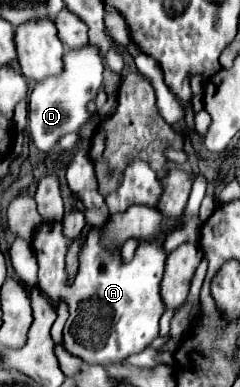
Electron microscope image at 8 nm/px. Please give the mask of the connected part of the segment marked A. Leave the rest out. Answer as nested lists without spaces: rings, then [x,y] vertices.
[[[45,223],[33,237],[33,251],[39,261],[39,287],[43,291],[43,285],[49,283],[55,287],[51,293],[51,301],[57,301],[65,297],[69,305],[69,319],[65,323],[65,335],[63,335],[63,345],[65,349],[79,357],[85,363],[93,365],[117,365],[123,363],[127,357],[141,353],[145,347],[151,345],[151,339],[157,337],[159,333],[159,319],[165,311],[165,303],[161,297],[161,281],[165,275],[165,263],[167,263],[167,251],[163,249],[165,243],[165,233],[157,233],[153,239],[139,239],[139,247],[135,251],[135,257],[129,263],[119,261],[119,251],[115,253],[105,253],[103,247],[99,245],[99,235],[97,229],[93,229],[87,235],[85,247],[79,255],[79,273],[75,277],[75,283],[71,287],[65,285],[65,255],[69,249],[71,239],[63,239],[63,231],[59,231],[59,223]]]

